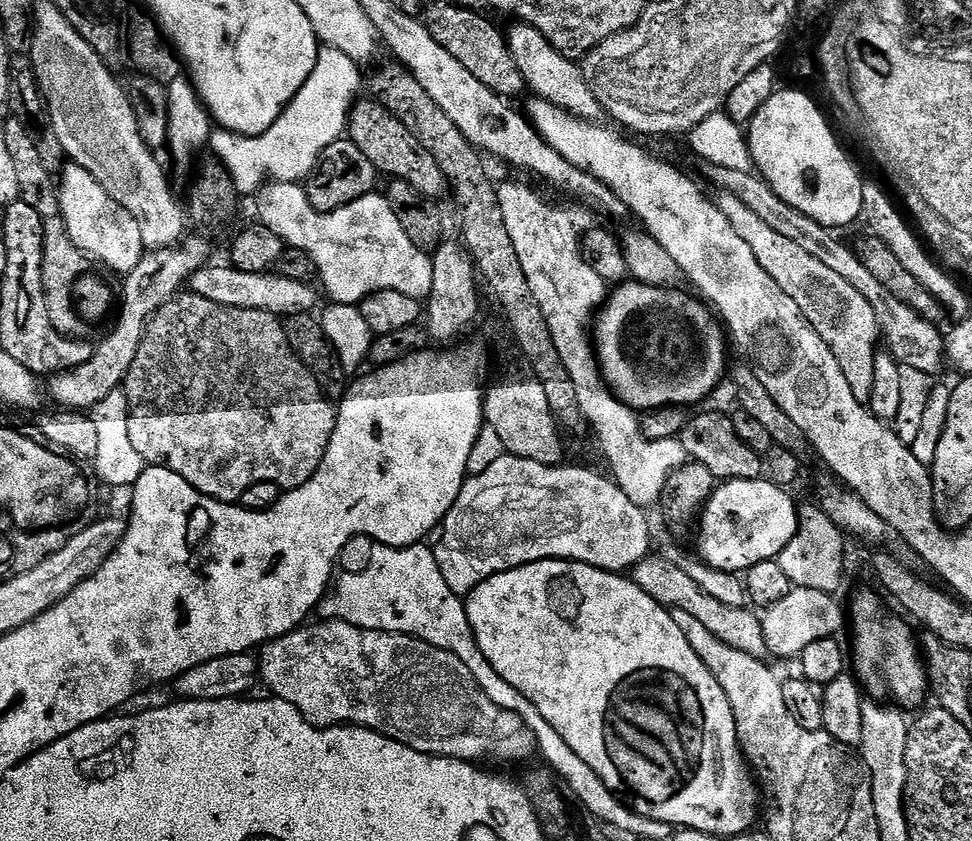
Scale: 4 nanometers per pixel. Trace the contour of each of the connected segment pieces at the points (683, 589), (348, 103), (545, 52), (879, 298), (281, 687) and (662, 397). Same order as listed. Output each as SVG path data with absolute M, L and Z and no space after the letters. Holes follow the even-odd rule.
M657 554L645 556L635 568L631 569L630 578L639 588L646 590L646 594L650 594L650 598L663 604L665 608L686 610L686 614L690 614L690 618L698 618L698 622L702 622L702 626L706 626L706 630L710 630L710 634L721 640L726 646L730 646L734 650L742 650L742 654L751 656L764 658L769 655L764 636L760 633L761 617L755 611L752 613L748 612L747 607L735 608L718 602L718 599L704 593L685 571L678 570L673 563L664 561Z
M329 48L321 51L316 60L314 70L296 97L284 107L284 113L276 119L261 136L237 136L235 132L216 130L211 133L210 148L216 151L215 159L223 165L225 171L232 176L233 184L240 194L255 193L264 187L267 180L282 184L294 184L303 181L316 169L321 154L334 141L345 135L348 127L348 113L357 99L356 91L360 88L360 72L357 61L351 60L346 54Z
M516 22L513 25L513 28L506 32L506 41L514 60L514 66L518 66L525 85L529 89L533 88L532 92L537 97L560 105L581 120L599 121L602 109L598 98L594 98L590 86L586 86L583 67L577 61L569 60L558 50L554 50L554 46L550 46L545 36L531 28L529 24Z
M709 167L707 171L709 178L720 187L720 190L740 196L742 202L758 218L762 218L762 221L782 234L783 237L790 238L791 242L800 246L802 250L806 250L807 254L811 254L813 258L818 258L818 262L830 266L830 270L834 270L834 274L846 278L846 282L850 282L850 286L854 286L854 290L858 290L858 294L862 294L862 298L866 298L866 302L870 302L870 306L880 323L883 347L884 344L888 347L885 348L887 355L891 356L898 365L914 366L917 370L931 374L936 374L940 367L945 367L946 340L942 332L940 336L939 331L941 329L935 324L926 322L926 318L922 318L914 310L910 310L910 306L906 306L893 298L886 290L886 286L882 286L882 282L878 282L878 278L874 278L874 274L870 274L870 270L866 270L866 266L862 266L862 262L856 257L855 251L849 245L847 248L836 237L839 235L833 229L827 228L825 224L814 222L814 218L810 218L806 214L794 210L794 206L782 202L782 198L778 198L778 194L774 194L771 184L753 171L743 173L739 170L718 167Z
M320 620L305 623L292 632L278 637L276 640L269 640L258 652L258 676L269 688L271 695L278 700L290 702L309 720L319 721L319 716L325 716L325 721L335 722L340 726L355 726L357 728L369 728L371 732L382 734L394 742L398 742L407 748L413 748L419 752L425 752L431 756L448 756L452 760L466 760L469 762L484 762L480 760L528 760L537 755L537 741L535 734L529 730L526 722L516 713L510 710L500 709L483 693L475 681L474 675L456 657L438 646L430 646L413 636L403 636L400 632L379 632L378 630L366 630L358 626L350 626L341 620Z
M621 283L611 289L594 320L594 356L598 361L602 380L621 403L640 414L650 413L653 409L687 409L688 404L700 404L719 386L720 379L723 376L725 379L726 376L725 329L720 326L712 328L718 324L717 317L707 307L700 308L699 299L688 300L686 293L672 292L676 291L664 286L655 288L649 284ZM688 332L696 336L696 344L700 347L700 360L692 357L696 352L696 344L688 337Z

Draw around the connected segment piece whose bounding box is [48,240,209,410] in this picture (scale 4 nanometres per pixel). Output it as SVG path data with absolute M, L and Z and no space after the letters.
M196 240L189 248L173 246L170 248L156 248L145 251L138 262L127 275L123 277L124 289L118 294L120 313L116 316L116 329L99 345L95 345L90 362L82 362L82 366L69 368L66 372L55 373L48 384L48 392L57 400L59 407L64 410L89 410L96 403L107 398L111 391L119 389L124 383L134 360L138 346L144 337L144 331L152 315L181 291L182 285L192 273L203 268L209 259L208 248L202 241Z

